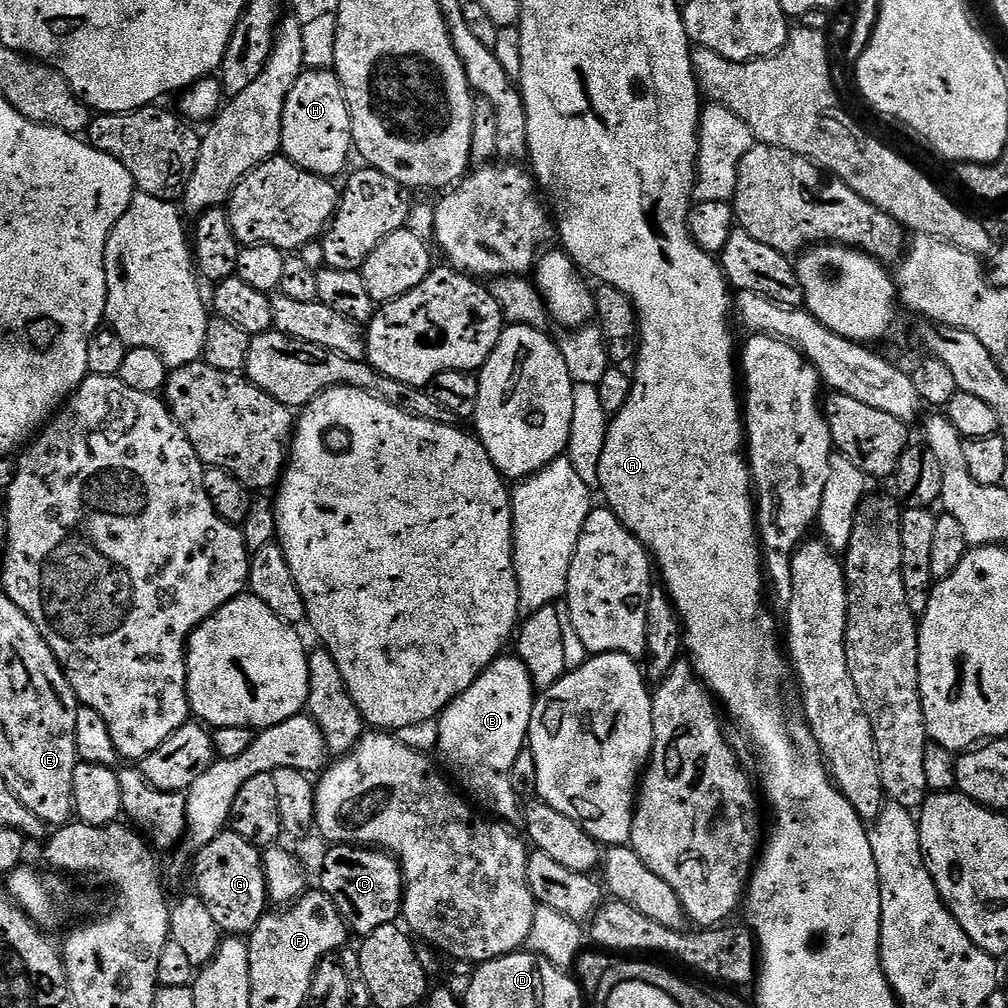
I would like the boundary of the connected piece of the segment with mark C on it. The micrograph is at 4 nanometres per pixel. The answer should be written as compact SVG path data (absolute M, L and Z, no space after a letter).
M333 844L324 856L319 891L327 894L338 906L342 918L357 937L369 936L378 926L395 924L401 919L404 906L404 872L400 861L391 852L375 846Z

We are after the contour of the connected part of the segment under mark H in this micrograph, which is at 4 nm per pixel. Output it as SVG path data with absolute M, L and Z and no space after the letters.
M313 68L301 72L294 90L284 103L280 152L290 162L315 176L336 178L348 164L348 155L353 155L352 119L346 102L342 82L335 71Z

